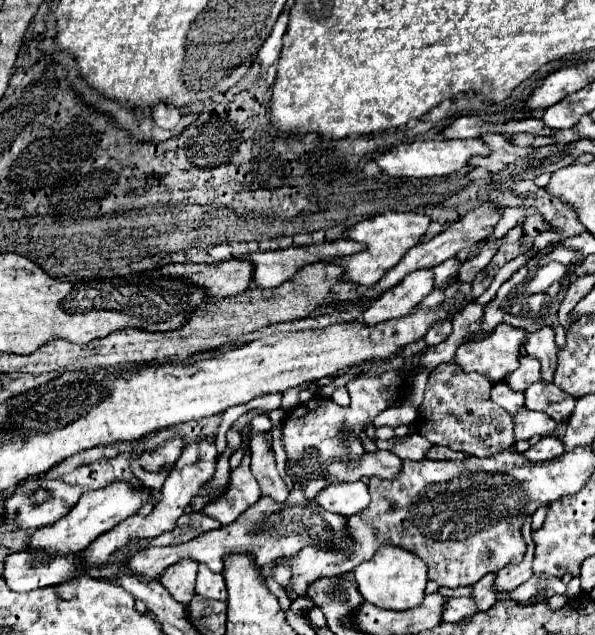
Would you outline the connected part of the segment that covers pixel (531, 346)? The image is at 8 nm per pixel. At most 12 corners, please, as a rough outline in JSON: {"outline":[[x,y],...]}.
{"outline":[[553,326],[531,332],[525,352],[543,364],[543,380],[557,368]]}

